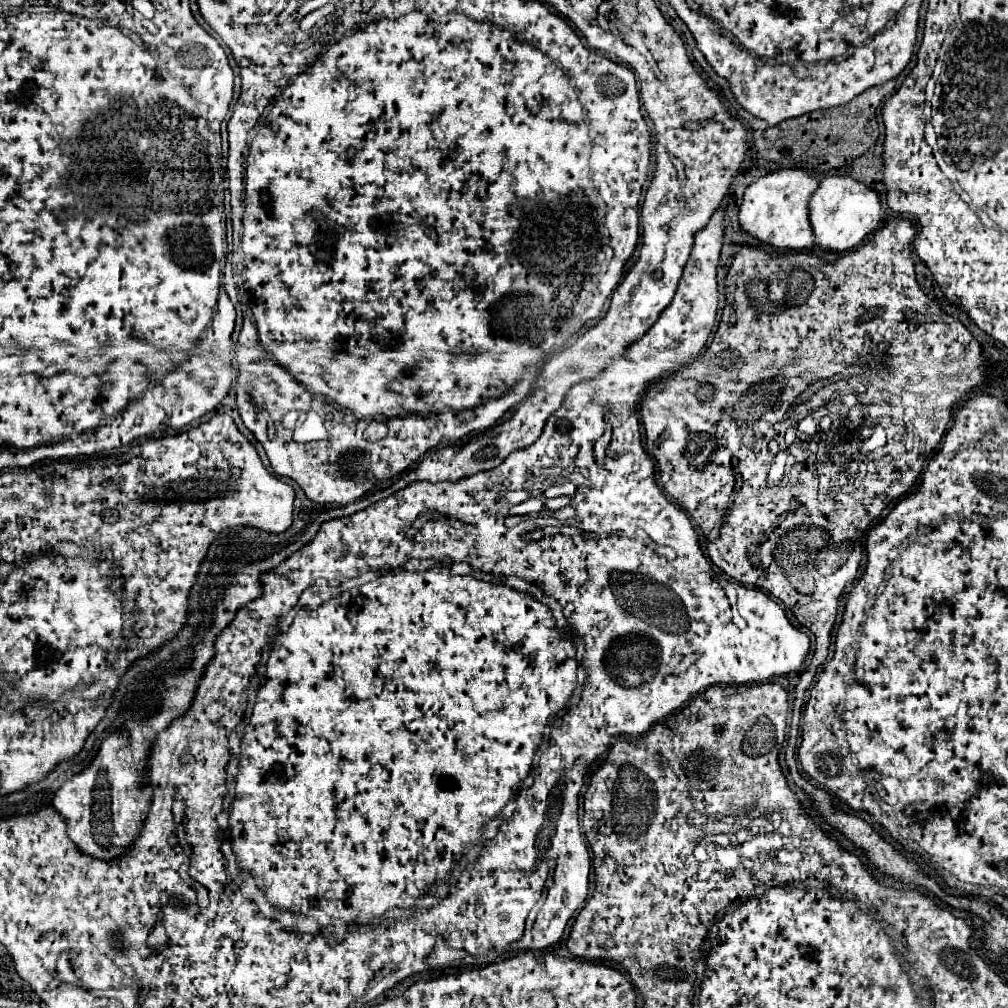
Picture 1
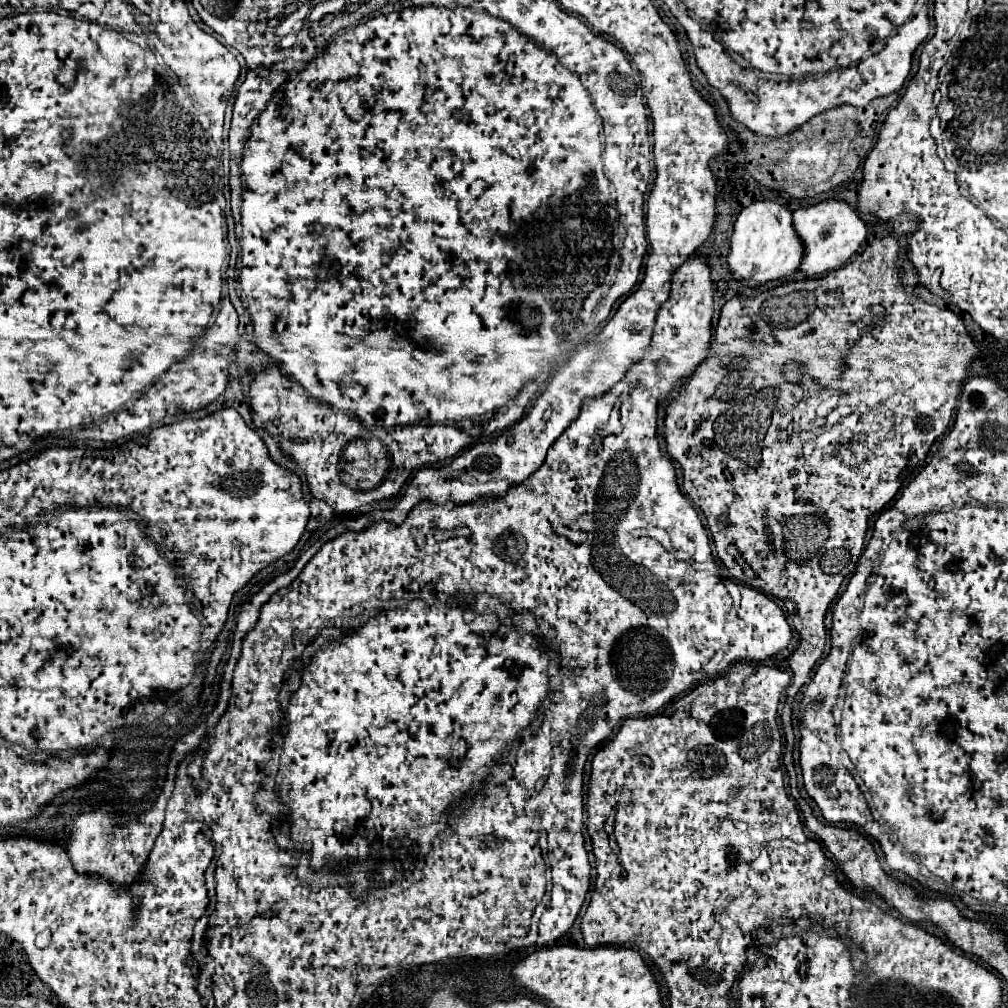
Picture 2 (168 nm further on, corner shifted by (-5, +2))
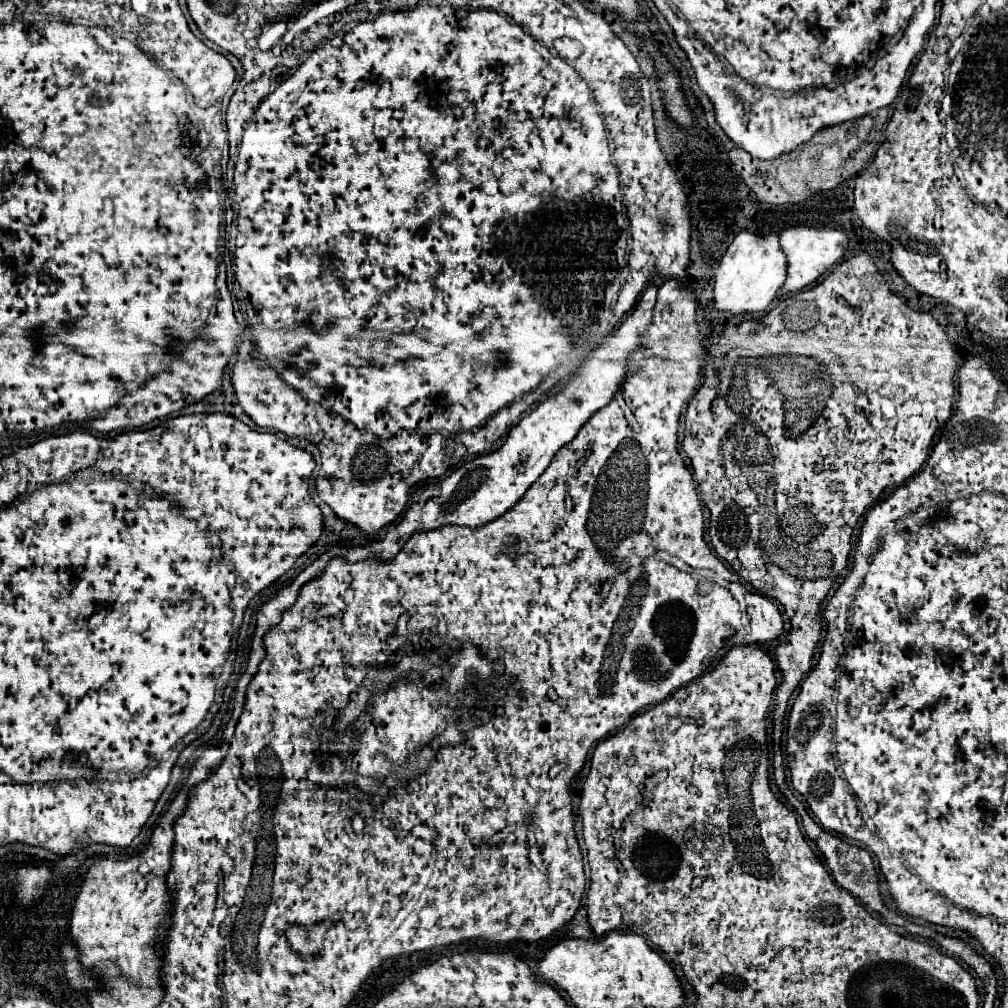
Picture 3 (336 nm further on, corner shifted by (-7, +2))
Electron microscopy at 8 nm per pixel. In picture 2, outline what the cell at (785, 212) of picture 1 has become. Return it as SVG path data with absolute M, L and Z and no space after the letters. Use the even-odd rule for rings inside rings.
M756 201L750 207L742 209L734 223L726 263L734 281L746 281L748 289L756 289L770 281L790 277L798 269L802 253L804 247L794 231L792 213L786 209L786 205L776 201Z

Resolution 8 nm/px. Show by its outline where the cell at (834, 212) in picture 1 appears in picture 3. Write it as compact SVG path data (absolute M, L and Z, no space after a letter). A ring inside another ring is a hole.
M788 227L780 233L780 245L788 257L788 277L778 295L788 295L804 289L838 263L848 249L848 235L842 227Z

